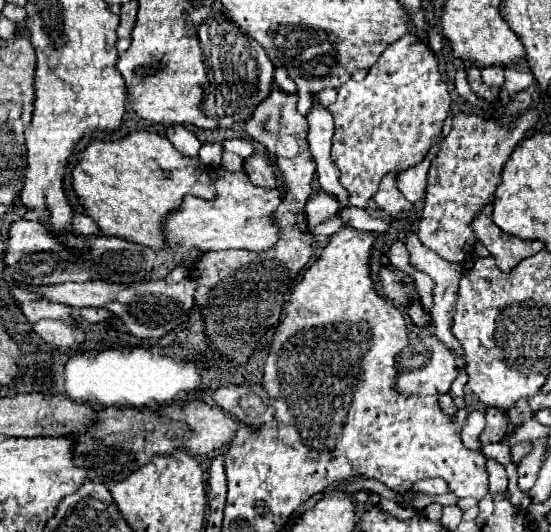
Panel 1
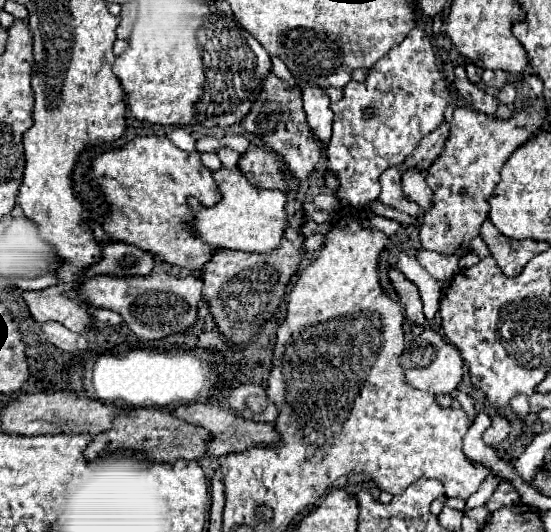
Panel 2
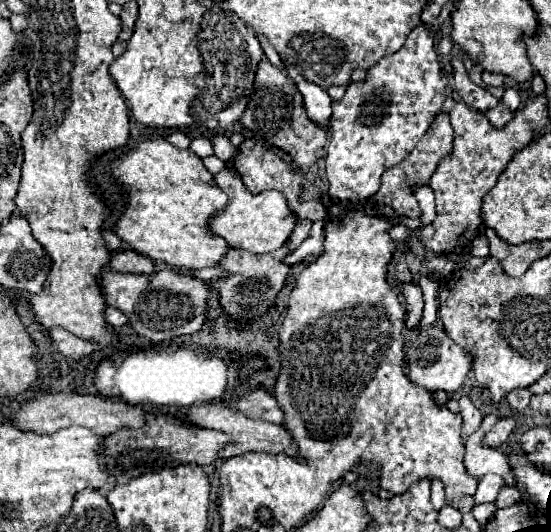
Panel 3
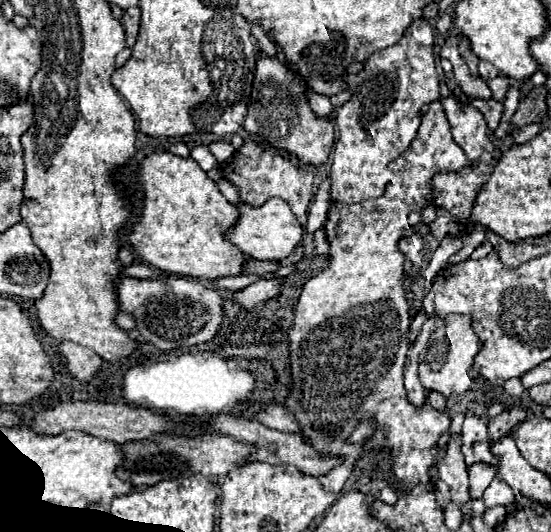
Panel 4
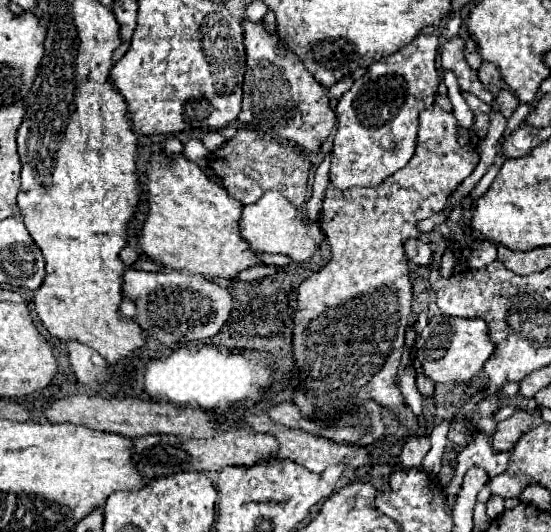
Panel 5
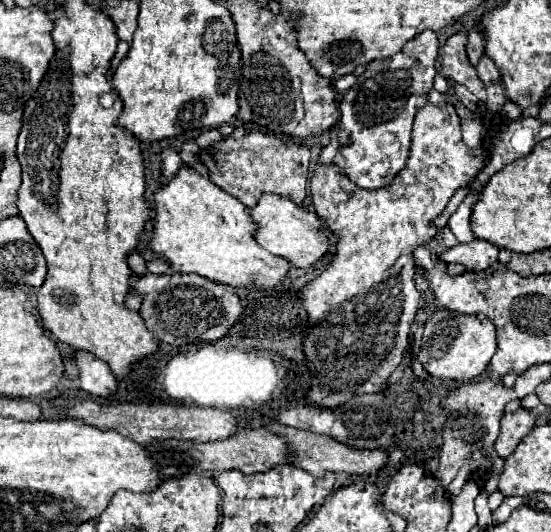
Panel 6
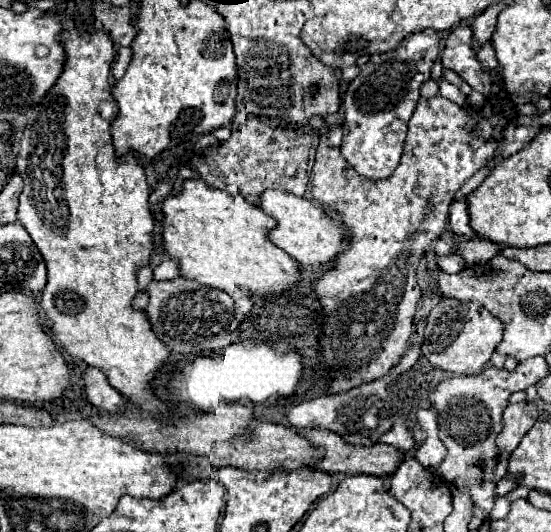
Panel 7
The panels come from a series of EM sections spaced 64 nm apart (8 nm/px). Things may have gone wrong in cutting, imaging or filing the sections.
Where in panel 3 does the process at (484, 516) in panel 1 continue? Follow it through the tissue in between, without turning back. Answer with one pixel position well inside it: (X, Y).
(509, 496)

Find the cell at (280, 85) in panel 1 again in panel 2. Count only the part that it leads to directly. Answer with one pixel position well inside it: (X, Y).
(278, 68)

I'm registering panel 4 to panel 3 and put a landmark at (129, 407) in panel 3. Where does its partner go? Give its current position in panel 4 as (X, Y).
(133, 414)

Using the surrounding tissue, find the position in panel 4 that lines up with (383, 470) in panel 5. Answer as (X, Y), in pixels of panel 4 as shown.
(387, 477)

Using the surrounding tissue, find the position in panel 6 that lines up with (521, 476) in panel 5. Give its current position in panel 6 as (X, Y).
(521, 476)

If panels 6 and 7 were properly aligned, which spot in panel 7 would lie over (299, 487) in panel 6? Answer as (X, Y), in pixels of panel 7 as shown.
(299, 481)

